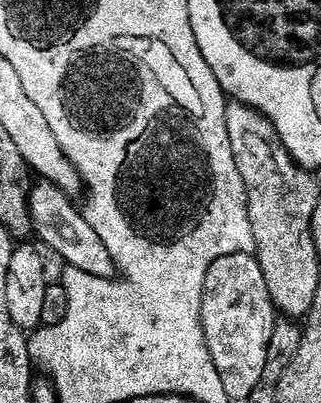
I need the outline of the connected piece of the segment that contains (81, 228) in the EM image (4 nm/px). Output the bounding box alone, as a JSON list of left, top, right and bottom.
[27,181,113,279]

